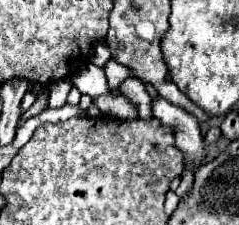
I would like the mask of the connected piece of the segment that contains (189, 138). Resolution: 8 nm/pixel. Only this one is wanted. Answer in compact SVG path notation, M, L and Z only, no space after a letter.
M155 96L151 100L151 116L157 118L161 126L171 128L177 148L185 156L185 166L193 164L193 168L199 168L207 152L197 118L187 110L183 110L181 106L167 102L163 96Z

